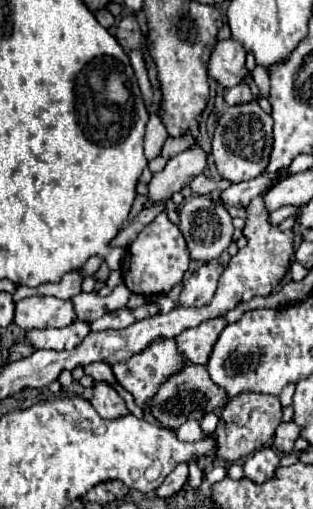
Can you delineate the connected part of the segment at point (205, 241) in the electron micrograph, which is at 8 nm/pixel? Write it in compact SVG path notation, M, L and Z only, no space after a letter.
M192 199L180 207L180 229L188 243L192 259L212 261L232 243L232 217L230 213L210 199L200 199L192 209Z

